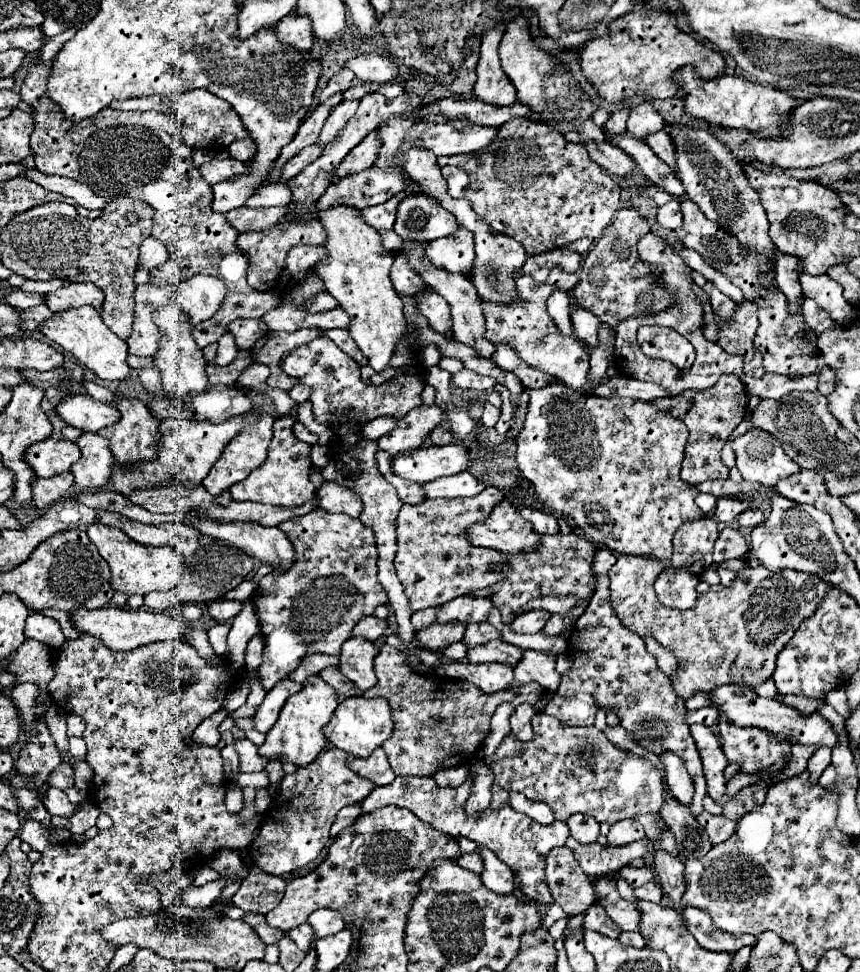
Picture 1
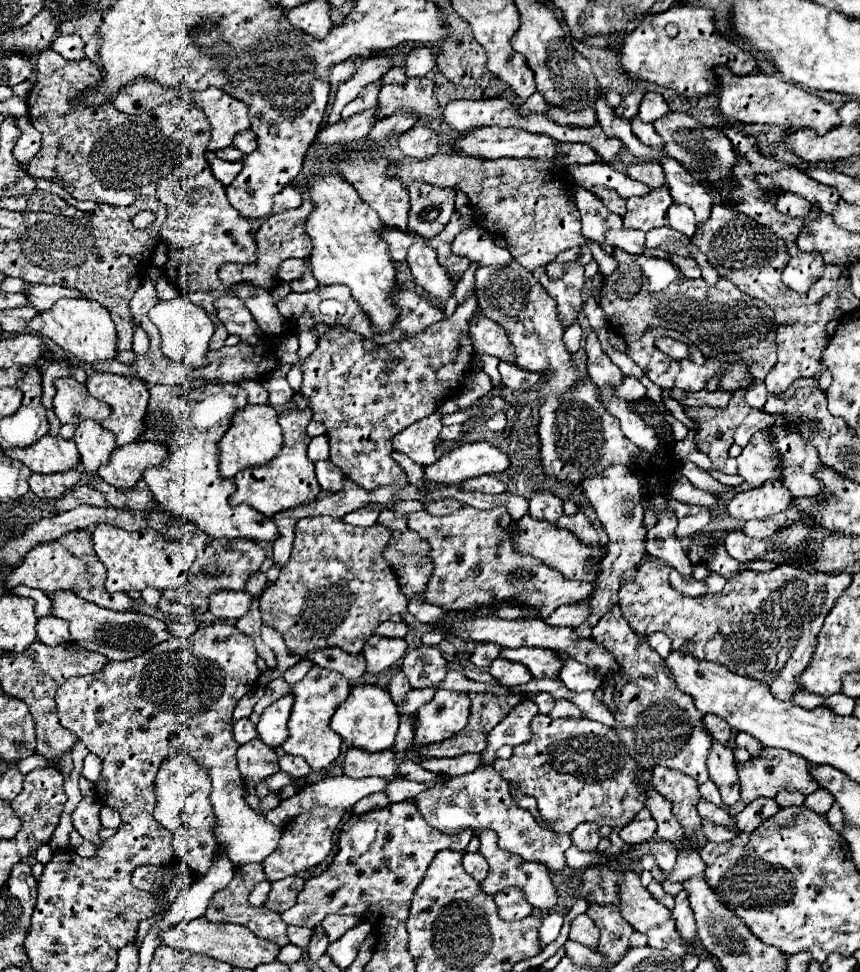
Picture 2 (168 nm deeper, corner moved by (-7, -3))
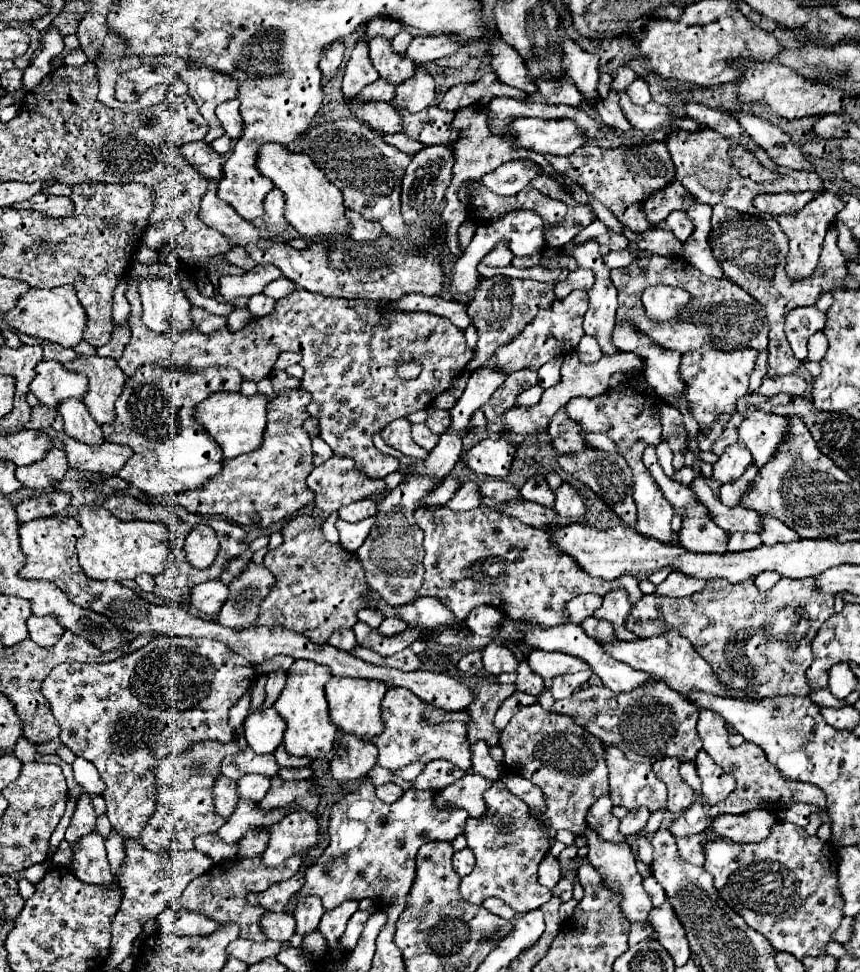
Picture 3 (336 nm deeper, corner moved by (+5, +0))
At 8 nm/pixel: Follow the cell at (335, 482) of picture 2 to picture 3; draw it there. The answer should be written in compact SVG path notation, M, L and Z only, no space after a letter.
M330 457L328 461L324 461L322 465L318 465L310 475L308 475L308 487L314 491L314 519L318 521L318 525L322 525L322 521L332 513L338 511L342 505L348 505L352 501L360 501L372 493L378 493L378 489L382 489L382 479L378 481L370 481L368 477L362 477L362 473L358 473L354 469L354 463L350 459L344 457Z

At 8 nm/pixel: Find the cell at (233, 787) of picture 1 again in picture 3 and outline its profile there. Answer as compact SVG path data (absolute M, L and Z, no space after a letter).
M272 777L270 789L260 805L264 809L274 809L282 805L292 805L294 801L298 801L298 805L302 805L302 809L306 809L308 813L316 813L320 797L316 791L310 791L308 781L282 781L280 777Z

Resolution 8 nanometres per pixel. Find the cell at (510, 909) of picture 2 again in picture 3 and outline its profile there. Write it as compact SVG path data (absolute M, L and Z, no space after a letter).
M486 899L484 901L484 907L490 911L490 913L494 913L494 915L498 915L498 917L504 917L504 919L508 919L508 921L512 921L514 917L516 917L516 911L510 907L510 905L506 905L502 899Z

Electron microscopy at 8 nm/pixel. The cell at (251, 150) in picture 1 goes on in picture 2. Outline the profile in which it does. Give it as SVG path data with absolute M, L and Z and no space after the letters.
M246 130L246 132L240 132L234 136L234 142L232 142L234 148L242 150L244 154L250 154L256 150L256 136L252 130Z

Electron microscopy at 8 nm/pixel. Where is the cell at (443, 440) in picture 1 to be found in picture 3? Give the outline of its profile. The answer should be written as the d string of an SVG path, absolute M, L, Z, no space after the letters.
M428 407L428 419L426 419L428 429L432 429L432 433L444 433L450 427L450 417L448 411L440 411L434 407Z

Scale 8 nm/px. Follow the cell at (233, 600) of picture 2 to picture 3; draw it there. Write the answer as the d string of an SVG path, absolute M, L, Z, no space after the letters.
M212 579L206 583L200 583L192 589L192 605L200 609L206 615L216 615L220 613L222 605L226 603L230 591L220 579Z

